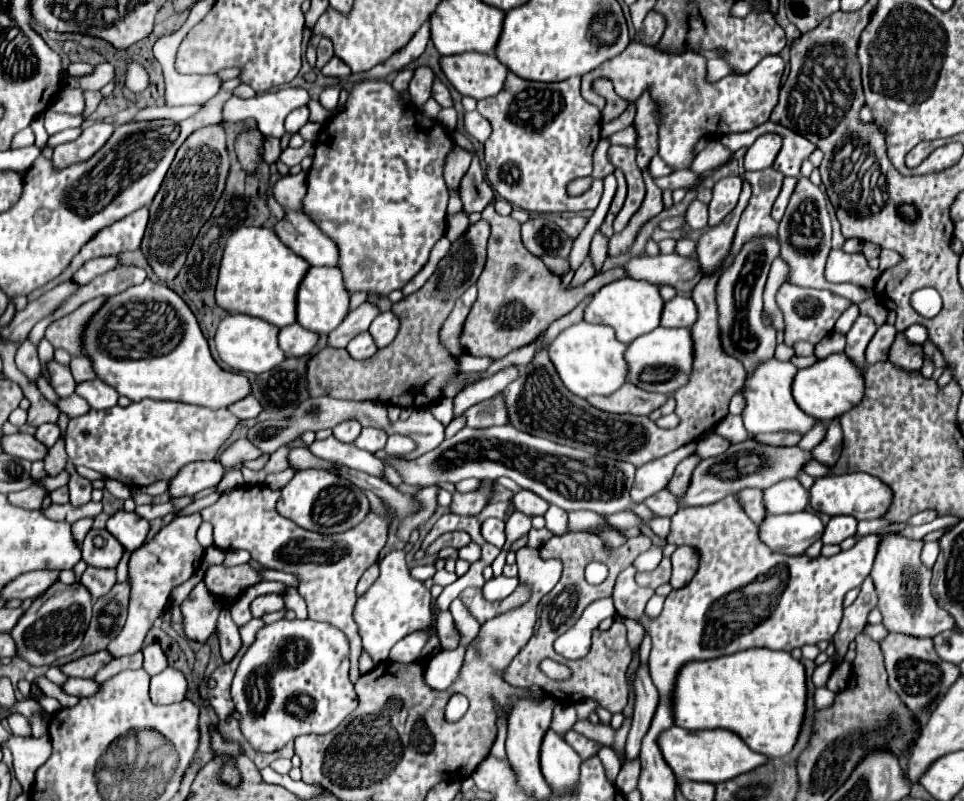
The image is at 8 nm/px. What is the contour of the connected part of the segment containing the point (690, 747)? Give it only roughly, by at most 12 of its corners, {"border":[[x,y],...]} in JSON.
{"border":[[672,726],[658,748],[678,780],[726,782],[766,762],[728,730]]}

